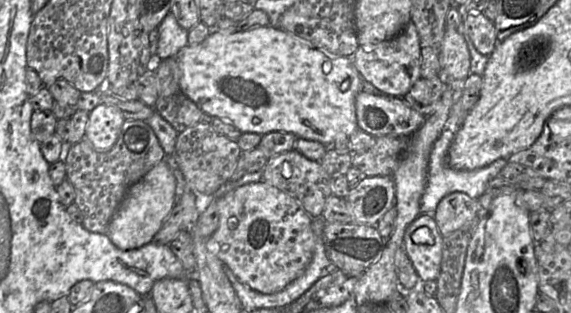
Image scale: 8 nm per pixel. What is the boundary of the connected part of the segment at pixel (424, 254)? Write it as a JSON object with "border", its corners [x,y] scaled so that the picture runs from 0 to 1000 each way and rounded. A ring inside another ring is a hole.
{"border":[[[736,684],[713,725],[706,792],[736,898],[765,895],[774,831],[776,757],[757,684]]]}

